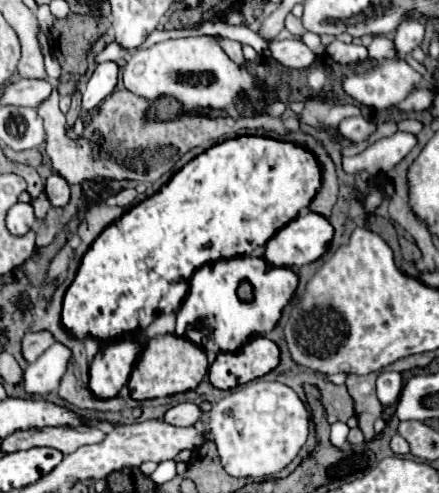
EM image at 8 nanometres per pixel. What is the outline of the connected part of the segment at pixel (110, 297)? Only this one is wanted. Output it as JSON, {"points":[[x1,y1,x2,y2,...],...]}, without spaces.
{"points":[[237,137,237,139,229,139,223,143,213,145,211,149,203,151,201,155,197,155,193,161,189,161,183,169,179,169,171,181,167,185,163,185,155,195,147,197,145,201,137,203,131,207,131,211,125,211,117,221,113,221,97,239,95,243,87,249,87,253,81,259,81,265,77,269,77,275,73,279,73,283,69,285,65,297,63,297,63,309,61,309,61,325,63,329,73,335,75,339,87,339,93,337,97,341,111,341,111,339,121,339,121,337,129,337,129,335,137,335,141,333,145,327,149,327,155,321,155,315,163,313,163,311,177,311,183,297,185,297,185,289,189,287,189,279,193,275,193,271,197,271,201,265,205,263,215,263,221,259,233,259,233,257,259,257,265,249,267,239,277,233,283,225,287,225,291,219,297,217,297,213,309,205,309,201,313,199,313,195,317,193,319,185,321,185,321,175,319,175,319,163,317,159,293,145,293,143,283,143,283,141,275,141,275,139,267,139,267,137]]}

